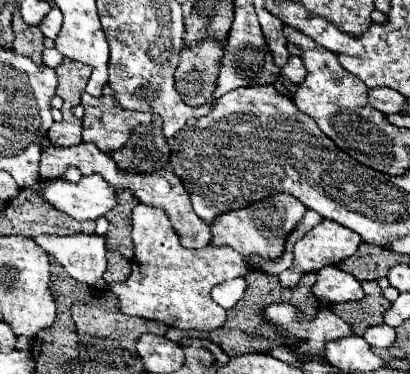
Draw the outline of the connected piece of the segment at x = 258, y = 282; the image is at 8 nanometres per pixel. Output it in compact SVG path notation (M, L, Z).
M249 273L245 275L247 279L247 289L245 289L245 295L241 297L241 301L237 301L235 307L231 307L227 311L227 321L223 327L215 329L215 331L179 331L179 329L169 329L165 333L167 339L171 341L181 341L181 339L187 339L187 337L199 337L199 339L211 339L213 343L217 343L227 355L243 355L243 353L265 353L267 349L271 347L277 347L277 345L283 345L283 339L275 333L273 327L269 327L269 323L265 323L265 319L261 317L261 311L263 307L267 307L269 303L275 303L275 301L289 301L293 303L295 307L299 307L307 317L315 317L317 311L319 311L319 301L317 297L313 295L311 287L315 283L315 275L317 273L305 273L299 281L297 287L293 289L287 289L287 287L281 287L279 283L279 277L275 275L265 275L265 273Z

